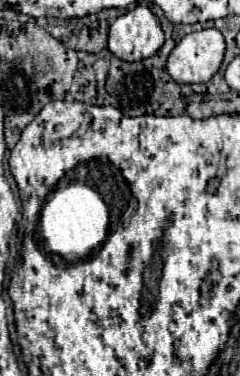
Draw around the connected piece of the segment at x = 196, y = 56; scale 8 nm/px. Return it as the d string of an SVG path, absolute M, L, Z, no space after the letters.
M218 29L186 35L168 55L166 71L180 85L208 83L224 59L224 37Z

